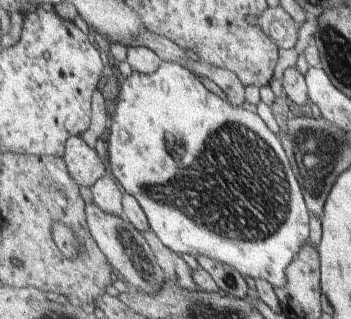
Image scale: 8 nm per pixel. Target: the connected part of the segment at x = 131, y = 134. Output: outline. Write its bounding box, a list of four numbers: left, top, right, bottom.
[108,62,310,288]

